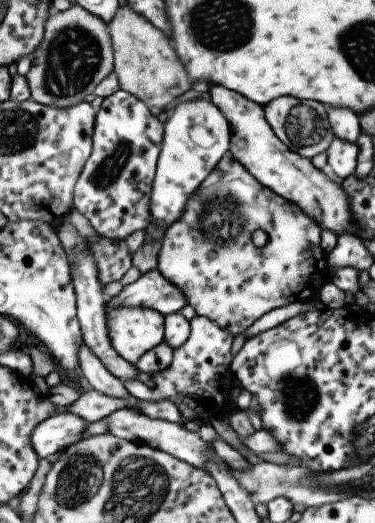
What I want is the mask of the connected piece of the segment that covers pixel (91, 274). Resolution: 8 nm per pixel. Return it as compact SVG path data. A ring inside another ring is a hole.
M80 239L77 240L75 251L77 252L76 270L74 270L74 275L71 275L71 279L75 295L77 296L77 317L81 326L83 342L90 347L90 350L92 350L94 354L97 354L102 364L104 364L116 378L119 378L122 382L136 379L137 368L127 360L124 360L124 358L112 348L106 324L106 297L104 296L103 286L98 280L97 266L93 255L88 250L88 247L85 248L85 243Z

